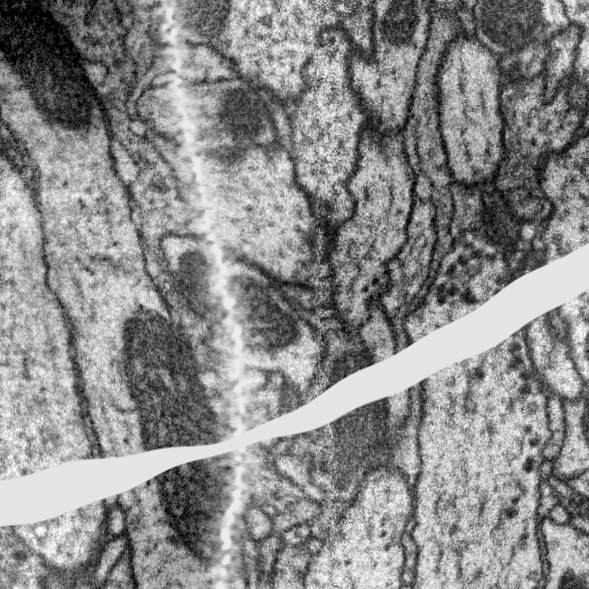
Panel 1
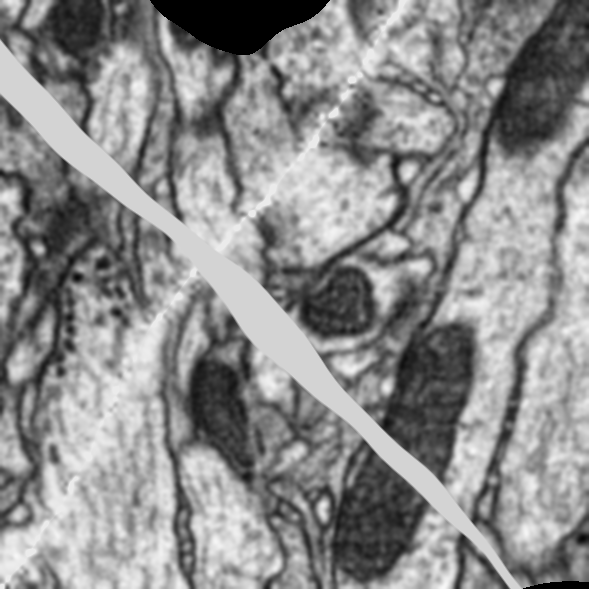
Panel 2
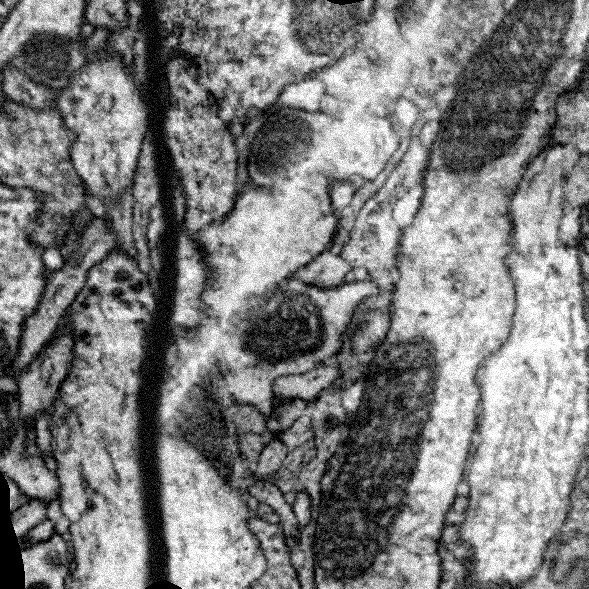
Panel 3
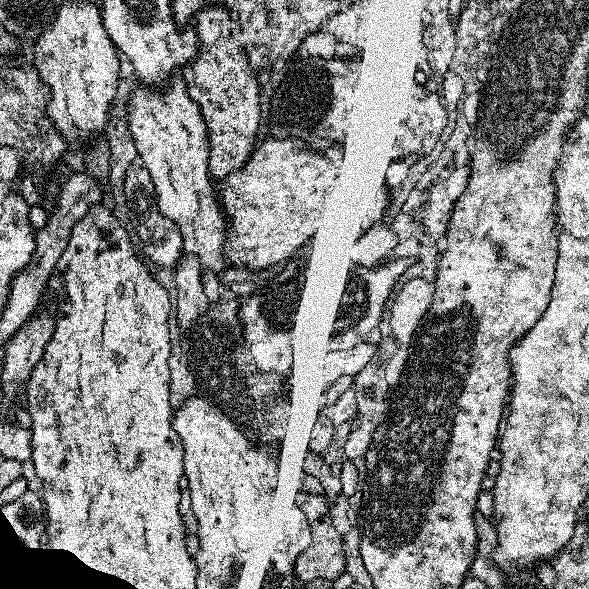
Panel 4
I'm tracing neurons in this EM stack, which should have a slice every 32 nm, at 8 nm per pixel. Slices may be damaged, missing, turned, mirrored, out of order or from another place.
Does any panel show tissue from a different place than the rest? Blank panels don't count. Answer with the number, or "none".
none

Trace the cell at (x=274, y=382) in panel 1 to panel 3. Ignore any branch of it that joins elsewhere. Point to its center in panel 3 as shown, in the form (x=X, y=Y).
(x=283, y=419)

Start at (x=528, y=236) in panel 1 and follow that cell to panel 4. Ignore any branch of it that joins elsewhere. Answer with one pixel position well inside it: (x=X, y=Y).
(x=38, y=218)

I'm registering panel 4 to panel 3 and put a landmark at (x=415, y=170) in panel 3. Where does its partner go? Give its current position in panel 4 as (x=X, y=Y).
(x=463, y=143)

